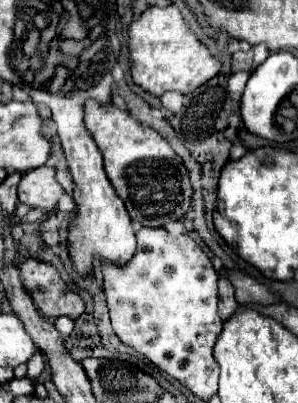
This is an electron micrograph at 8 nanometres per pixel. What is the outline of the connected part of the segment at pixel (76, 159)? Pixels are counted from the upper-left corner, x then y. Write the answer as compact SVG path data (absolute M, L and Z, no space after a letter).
M75 92L73 96L61 96L61 106L51 108L52 118L57 126L61 146L67 156L67 168L75 182L75 202L77 220L69 224L69 246L75 270L87 276L95 270L95 260L111 260L115 264L125 264L135 254L135 232L127 216L123 200L113 190L105 170L103 156L93 142L89 130L83 122L85 112L85 92Z

